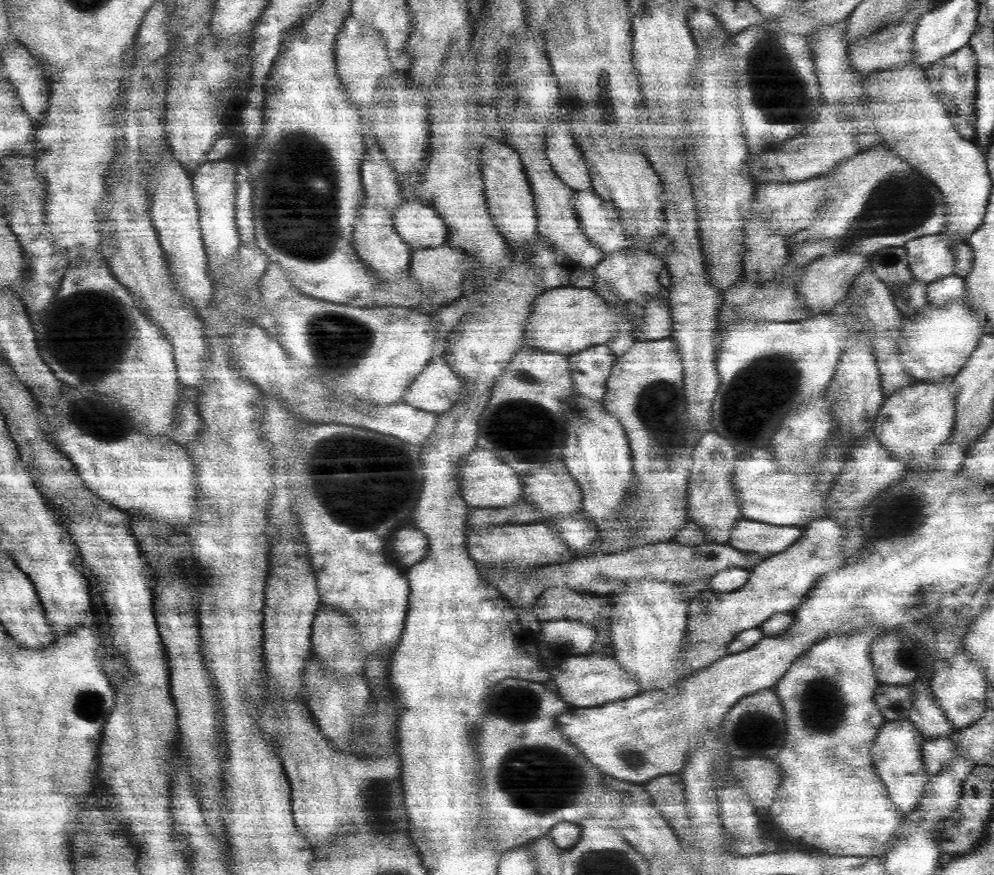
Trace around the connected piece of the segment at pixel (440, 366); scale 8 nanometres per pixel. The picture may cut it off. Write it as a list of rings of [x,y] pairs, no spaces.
[[[443,359],[430,361],[407,386],[402,402],[436,414],[454,406],[465,386]]]

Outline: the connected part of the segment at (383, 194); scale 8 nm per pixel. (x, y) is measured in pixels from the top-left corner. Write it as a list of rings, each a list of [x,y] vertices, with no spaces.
[[[374,137],[363,138],[366,151],[362,163],[362,184],[364,202],[368,208],[394,208],[399,202],[400,184],[398,176],[381,152]]]

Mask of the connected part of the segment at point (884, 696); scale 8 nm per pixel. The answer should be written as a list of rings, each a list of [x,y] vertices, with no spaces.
[[[878,686],[875,701],[887,721],[908,721],[913,704],[913,693],[908,686]]]

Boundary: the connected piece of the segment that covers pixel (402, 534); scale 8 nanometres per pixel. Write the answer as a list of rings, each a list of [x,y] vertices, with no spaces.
[[[416,526],[404,528],[394,534],[392,540],[392,550],[398,562],[402,563],[404,568],[409,568],[416,563],[424,562],[428,556],[430,541],[420,529]]]

